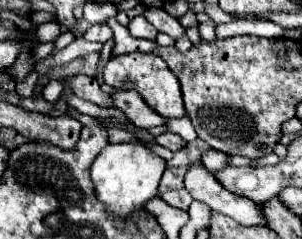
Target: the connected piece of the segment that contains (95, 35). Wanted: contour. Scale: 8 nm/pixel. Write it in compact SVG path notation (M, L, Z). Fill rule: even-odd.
M95 24L85 32L87 42L107 42L109 38L113 38L113 30L107 24Z

